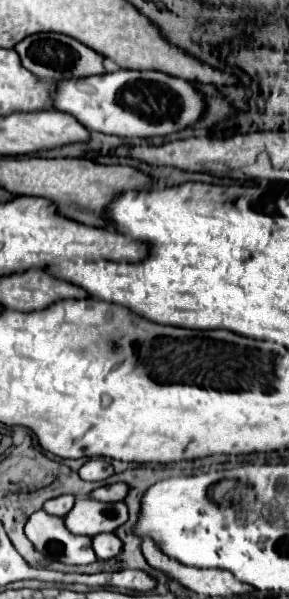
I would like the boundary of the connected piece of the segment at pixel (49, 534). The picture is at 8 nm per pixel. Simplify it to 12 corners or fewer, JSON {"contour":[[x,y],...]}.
{"contour":[[38,510],[26,536],[44,556],[92,564],[92,538],[68,532],[64,518]]}

